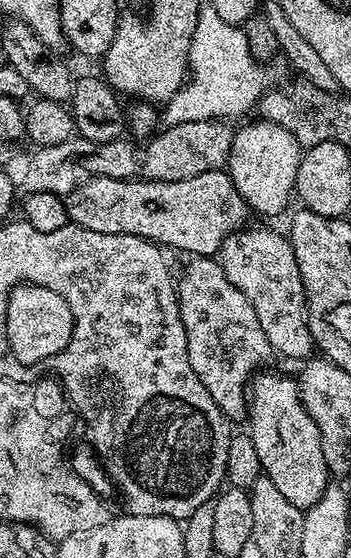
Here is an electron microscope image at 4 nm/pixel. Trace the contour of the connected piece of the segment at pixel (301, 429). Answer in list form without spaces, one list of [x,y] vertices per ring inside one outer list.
[[[268,371],[253,375],[250,381],[250,403],[246,408],[247,431],[254,442],[254,450],[258,450],[261,473],[278,486],[287,501],[307,510],[322,498],[330,483],[322,438],[314,418],[310,418],[300,400],[299,383],[293,377],[291,380],[288,376]]]

